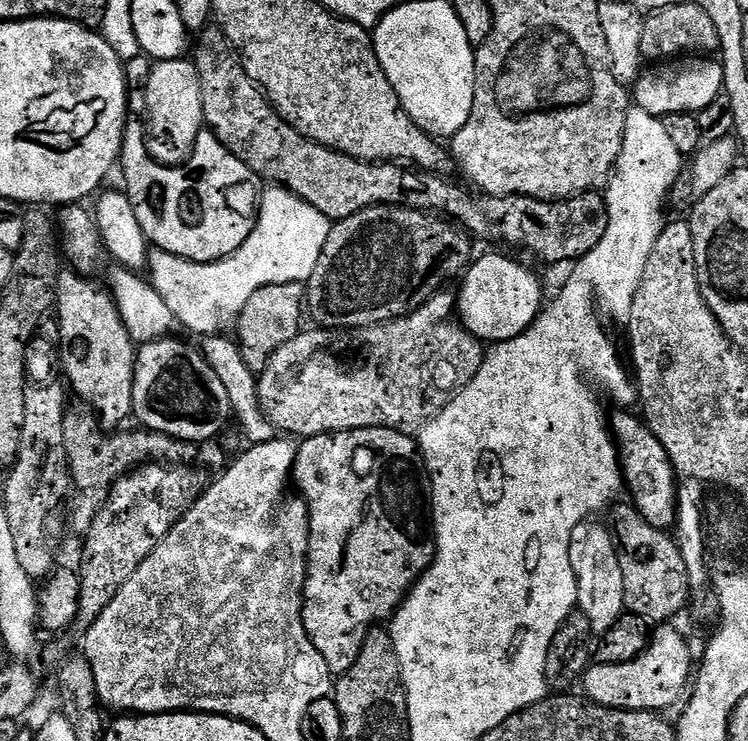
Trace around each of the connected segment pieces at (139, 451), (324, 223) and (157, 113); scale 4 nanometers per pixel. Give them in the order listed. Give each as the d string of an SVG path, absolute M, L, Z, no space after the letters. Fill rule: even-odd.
M73 407L65 418L65 446L68 466L71 469L70 480L75 491L76 488L80 491L80 497L76 501L75 499L71 501L72 528L80 532L79 534L87 534L92 519L96 517L98 509L104 505L108 492L117 480L121 480L132 469L139 468L141 464L187 461L184 459L188 456L189 445L183 440L176 440L161 432L147 430L139 430L140 432L116 430L109 434L91 411L80 408Z
M268 186L263 189L260 197L254 230L250 238L246 238L246 242L242 242L242 246L234 254L216 260L213 264L199 264L153 247L148 254L146 272L153 287L167 306L170 306L181 329L189 328L190 331L197 332L197 337L200 338L215 336L224 330L227 324L229 327L235 321L246 306L246 302L250 302L252 295L262 290L262 286L307 282L314 274L314 266L318 266L318 258L324 252L326 238L330 234L332 225L333 221L326 219L321 212L314 210L314 206L310 206L302 198L298 198L289 188Z
M188 58L155 61L148 69L148 83L144 86L144 106L147 143L152 146L165 144L172 151L159 153L160 163L165 166L183 165L185 154L191 153L198 134L205 127L202 86L195 63Z

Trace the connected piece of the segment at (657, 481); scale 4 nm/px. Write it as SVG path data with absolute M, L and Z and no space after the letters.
M616 412L610 416L610 431L622 461L624 483L631 503L635 505L642 518L658 529L668 530L676 523L678 511L678 477L662 442L639 415L632 412Z

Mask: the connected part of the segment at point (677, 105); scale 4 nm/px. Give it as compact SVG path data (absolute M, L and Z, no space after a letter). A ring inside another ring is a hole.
M672 58L650 68L649 72L641 71L634 85L634 104L652 116L663 118L675 112L701 112L724 91L724 66L716 58Z

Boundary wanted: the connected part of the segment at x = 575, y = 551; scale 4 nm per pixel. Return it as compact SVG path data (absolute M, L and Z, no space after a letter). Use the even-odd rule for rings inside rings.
M589 518L583 524L574 526L574 534L570 538L570 566L576 575L576 585L578 586L578 594L576 602L579 611L586 614L586 618L590 618L590 626L593 633L603 634L610 630L610 626L614 626L614 622L618 622L618 618L625 613L623 604L623 580L621 563L618 562L617 551L614 550L614 543L611 542L611 534L603 523L595 524L595 519Z

